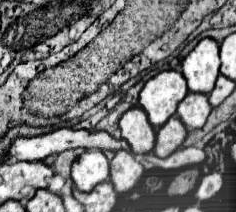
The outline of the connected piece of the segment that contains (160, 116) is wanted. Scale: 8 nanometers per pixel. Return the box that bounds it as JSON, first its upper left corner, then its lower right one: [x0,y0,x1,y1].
[138,70,188,128]

